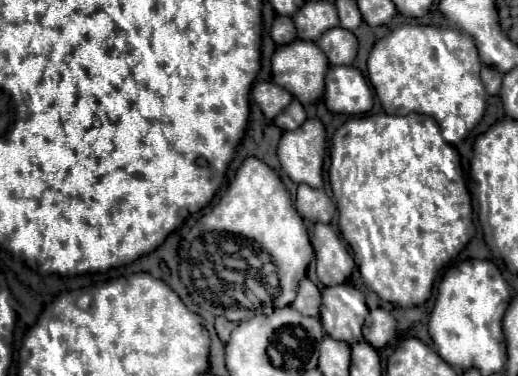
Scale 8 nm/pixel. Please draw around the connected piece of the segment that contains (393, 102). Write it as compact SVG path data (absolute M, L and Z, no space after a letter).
M403 24L381 38L367 60L369 80L385 108L387 114L409 114L421 112L433 116L441 128L443 138L449 144L459 144L483 118L485 112L485 98L487 92L479 78L481 60L471 36L455 30L455 28L437 28L437 26L417 26L417 24Z

